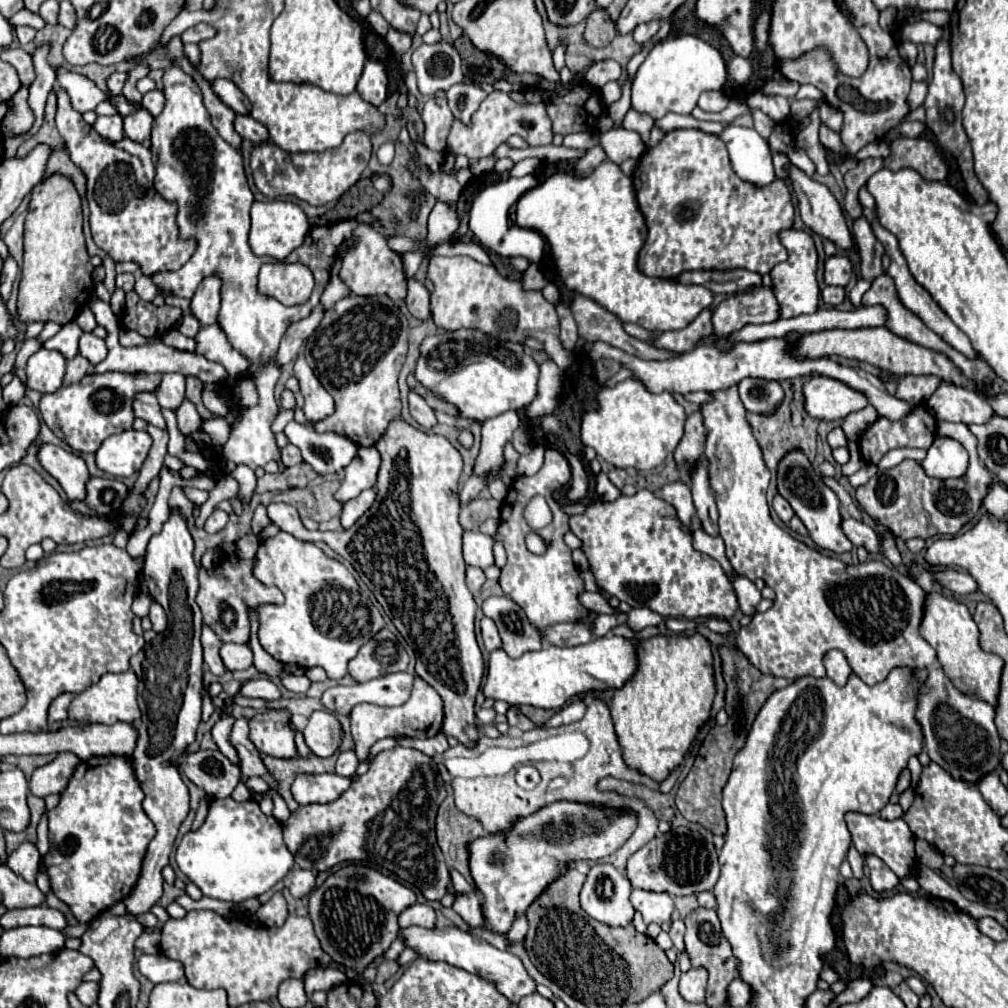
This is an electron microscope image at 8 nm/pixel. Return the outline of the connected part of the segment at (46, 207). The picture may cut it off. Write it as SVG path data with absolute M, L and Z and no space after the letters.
M53 174L35 186L24 224L23 268L17 298L21 322L57 322L65 326L91 300L93 266L89 264L81 224L81 198L67 176Z

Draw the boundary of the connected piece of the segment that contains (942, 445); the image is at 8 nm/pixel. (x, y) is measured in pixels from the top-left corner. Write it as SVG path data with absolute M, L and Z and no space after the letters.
M937 436L921 466L933 478L959 478L967 470L967 450L949 436Z

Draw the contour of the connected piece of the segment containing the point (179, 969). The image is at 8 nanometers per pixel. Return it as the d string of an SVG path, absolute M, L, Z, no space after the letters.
M143 954L137 960L137 966L145 978L149 978L153 984L161 982L179 982L185 978L183 964L177 960L171 960L163 954Z

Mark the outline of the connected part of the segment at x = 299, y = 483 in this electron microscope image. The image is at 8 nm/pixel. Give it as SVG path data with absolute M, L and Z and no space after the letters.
M301 462L299 466L287 468L283 474L265 474L257 480L255 494L265 494L269 490L289 490L289 488L305 488L309 480L317 478L315 470Z

